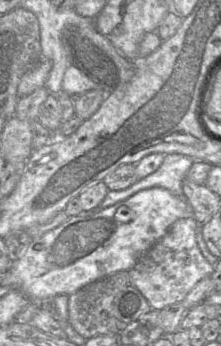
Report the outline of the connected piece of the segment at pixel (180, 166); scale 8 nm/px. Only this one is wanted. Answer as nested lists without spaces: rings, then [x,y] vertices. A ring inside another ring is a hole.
[[[166,154],[163,163],[155,172],[124,190],[109,190],[104,200],[97,207],[88,211],[82,210],[79,216],[90,216],[98,213],[143,189],[153,187],[164,188],[176,196],[183,196],[182,183],[193,162],[194,160],[186,155]]]

